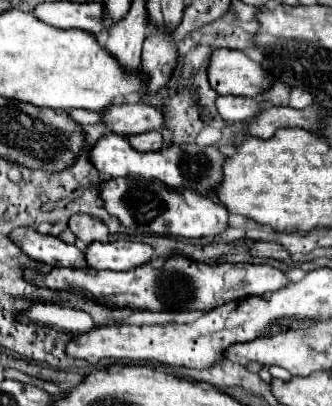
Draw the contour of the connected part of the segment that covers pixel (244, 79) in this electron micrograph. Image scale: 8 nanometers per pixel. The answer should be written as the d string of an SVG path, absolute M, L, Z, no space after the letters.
M219 48L211 54L207 76L217 94L255 96L269 88L267 72L243 52L229 48Z

